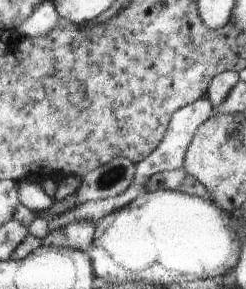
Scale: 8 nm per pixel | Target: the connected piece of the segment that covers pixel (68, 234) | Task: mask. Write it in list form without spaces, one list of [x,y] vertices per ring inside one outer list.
[[[62,221],[62,228],[53,231],[49,237],[42,239],[43,246],[62,247],[73,251],[89,251],[96,234],[96,223],[93,221]]]

